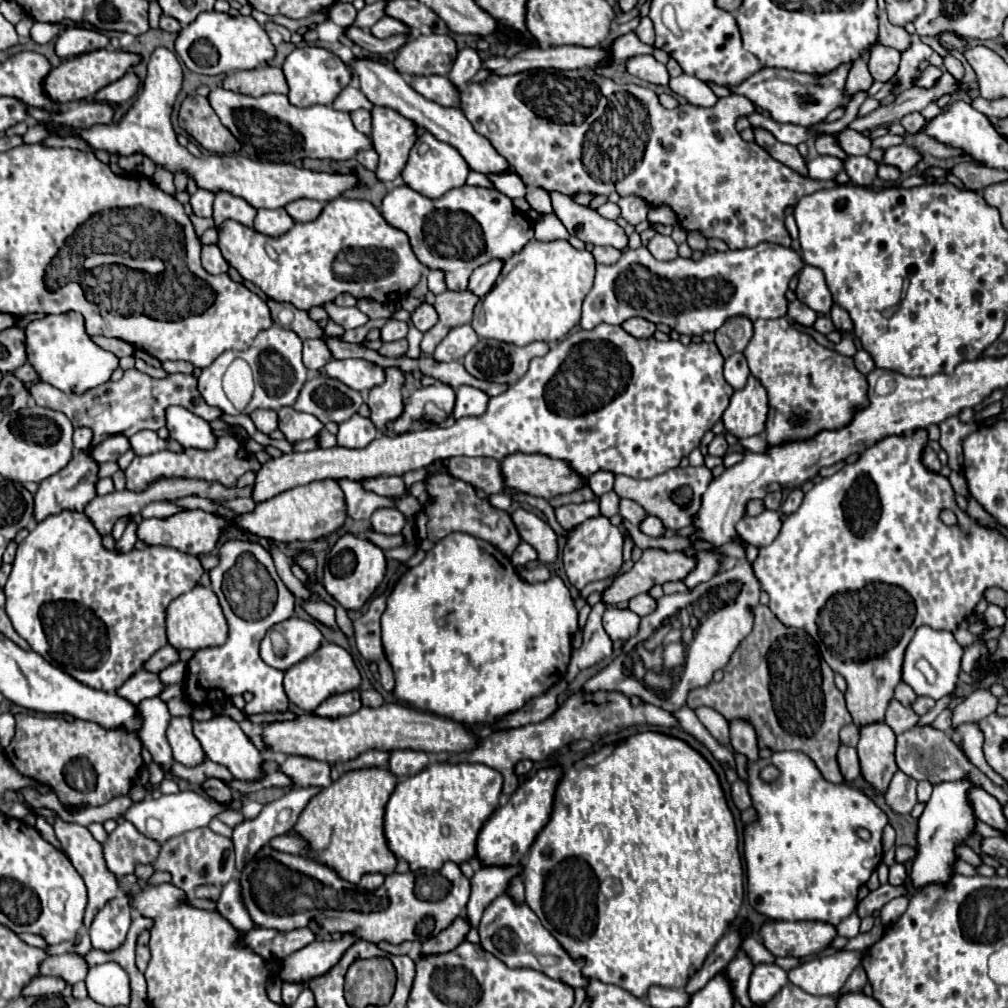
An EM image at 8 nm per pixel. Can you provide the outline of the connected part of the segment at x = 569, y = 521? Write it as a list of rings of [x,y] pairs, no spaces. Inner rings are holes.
[[[584,501],[584,503],[570,503],[570,505],[562,505],[562,507],[556,507],[554,509],[556,513],[556,519],[558,523],[568,531],[572,527],[576,527],[578,523],[590,519],[590,517],[596,517],[600,515],[600,509],[598,509],[598,501]]]

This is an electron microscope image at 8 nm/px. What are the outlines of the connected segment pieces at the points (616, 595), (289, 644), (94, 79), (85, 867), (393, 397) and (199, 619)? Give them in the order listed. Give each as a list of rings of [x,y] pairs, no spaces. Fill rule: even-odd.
[[[646,549],[644,555],[634,563],[634,567],[626,573],[622,573],[620,577],[616,577],[612,581],[612,585],[602,593],[602,603],[606,607],[618,607],[618,609],[626,609],[626,603],[644,593],[644,591],[650,591],[656,583],[666,583],[666,581],[680,581],[684,579],[690,571],[694,569],[694,561],[690,557],[686,557],[682,551],[672,551],[672,553],[666,553],[666,551],[660,551],[660,549]]]
[[[290,617],[286,621],[274,625],[270,629],[270,633],[262,639],[260,657],[266,665],[286,671],[288,667],[292,667],[298,661],[312,655],[320,647],[320,643],[322,643],[322,633],[318,631],[316,625],[312,625],[304,619],[298,619],[298,617]],[[272,633],[280,633],[280,637],[284,639],[284,649],[276,651]]]
[[[98,49],[92,53],[84,53],[84,55],[76,55],[66,59],[64,63],[60,63],[58,67],[54,67],[42,87],[48,99],[56,101],[56,103],[70,103],[70,101],[80,101],[86,97],[92,97],[96,91],[100,91],[102,87],[110,85],[112,81],[118,81],[134,63],[138,63],[140,57],[134,53],[124,53],[124,51],[110,51],[110,49]]]
[[[16,802],[6,816],[21,820],[28,814],[54,817],[54,833],[56,833],[56,837],[58,837],[58,841],[60,841],[60,847],[62,847],[62,851],[68,855],[68,859],[72,861],[72,865],[76,867],[76,871],[82,875],[82,879],[84,879],[84,883],[86,883],[86,887],[88,887],[88,907],[86,907],[86,915],[84,915],[84,925],[88,927],[88,925],[92,923],[94,915],[106,905],[106,901],[110,901],[112,897],[116,897],[116,893],[118,893],[118,889],[120,889],[120,887],[118,887],[118,877],[116,877],[116,875],[108,869],[108,865],[106,865],[104,851],[102,851],[102,843],[98,843],[86,827],[76,825],[76,823],[64,823],[64,821],[60,821],[58,816],[53,811],[50,811],[50,809],[29,810],[24,805],[20,805],[20,803]]]
[[[384,367],[386,381],[378,387],[372,387],[368,391],[368,407],[370,407],[370,419],[372,423],[386,433],[386,421],[396,419],[402,413],[402,389],[404,389],[404,371],[398,371],[398,367]]]
[[[196,585],[192,591],[174,599],[166,611],[166,627],[168,627],[168,643],[174,649],[204,649],[204,647],[218,647],[226,643],[228,623],[222,615],[222,607],[218,603],[216,593],[210,587]]]

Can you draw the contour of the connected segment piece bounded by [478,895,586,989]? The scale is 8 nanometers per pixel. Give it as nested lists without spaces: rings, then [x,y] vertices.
[[[508,895],[496,897],[486,907],[478,933],[480,947],[498,957],[508,967],[534,969],[574,989],[586,987],[586,977],[580,971],[582,967],[578,967],[578,959],[570,959],[570,955],[566,955],[566,949],[554,939],[554,935],[550,935],[550,931],[546,931],[546,927],[542,927],[542,923],[538,923],[538,917],[528,905],[516,905],[512,899],[508,899]]]

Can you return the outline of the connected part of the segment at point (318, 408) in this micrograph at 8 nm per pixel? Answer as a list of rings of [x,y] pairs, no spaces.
[[[312,375],[312,379],[304,383],[294,409],[316,415],[326,425],[328,421],[342,423],[350,419],[362,401],[364,399],[358,391],[346,387],[338,379]]]

